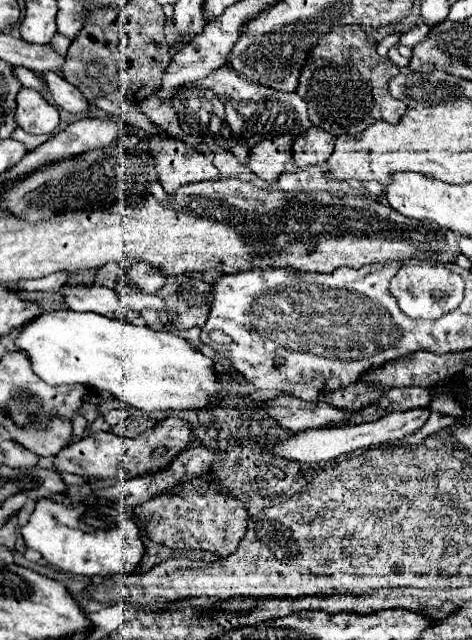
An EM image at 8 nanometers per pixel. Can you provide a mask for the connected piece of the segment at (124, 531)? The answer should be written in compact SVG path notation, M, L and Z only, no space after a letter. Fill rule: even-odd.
M42 499L36 503L36 511L20 531L26 547L36 549L50 565L82 577L130 575L136 571L144 555L144 543L136 521L128 513L106 503L68 509L52 499Z

